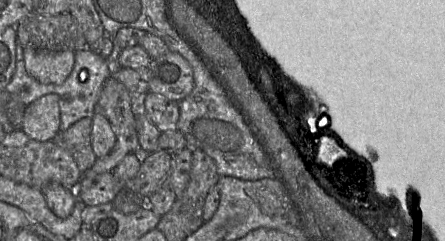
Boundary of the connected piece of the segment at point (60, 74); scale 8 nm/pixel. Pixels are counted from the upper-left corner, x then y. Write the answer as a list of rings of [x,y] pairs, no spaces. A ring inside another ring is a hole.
[[[25,47],[25,67],[28,74],[43,84],[62,84],[72,72],[75,52],[48,51]]]

